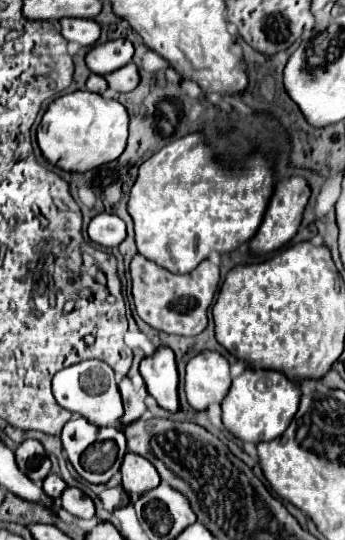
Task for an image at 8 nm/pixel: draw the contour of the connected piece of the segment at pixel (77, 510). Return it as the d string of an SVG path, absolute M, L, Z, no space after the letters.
M67 488L63 492L63 496L61 496L61 504L63 504L63 508L69 514L73 514L77 518L89 520L89 518L95 516L95 504L93 504L93 500L83 490L79 490L79 488Z

